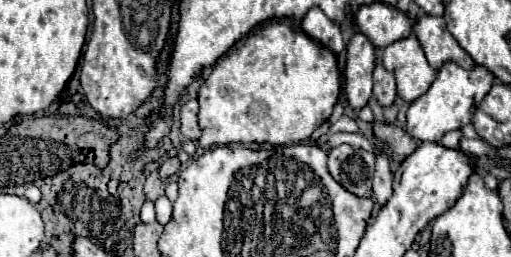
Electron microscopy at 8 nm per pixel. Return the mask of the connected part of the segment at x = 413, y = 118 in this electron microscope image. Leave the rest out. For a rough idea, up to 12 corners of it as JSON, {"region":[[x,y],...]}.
{"region":[[446,62],[406,112],[406,132],[440,142],[472,120],[494,76]]}

